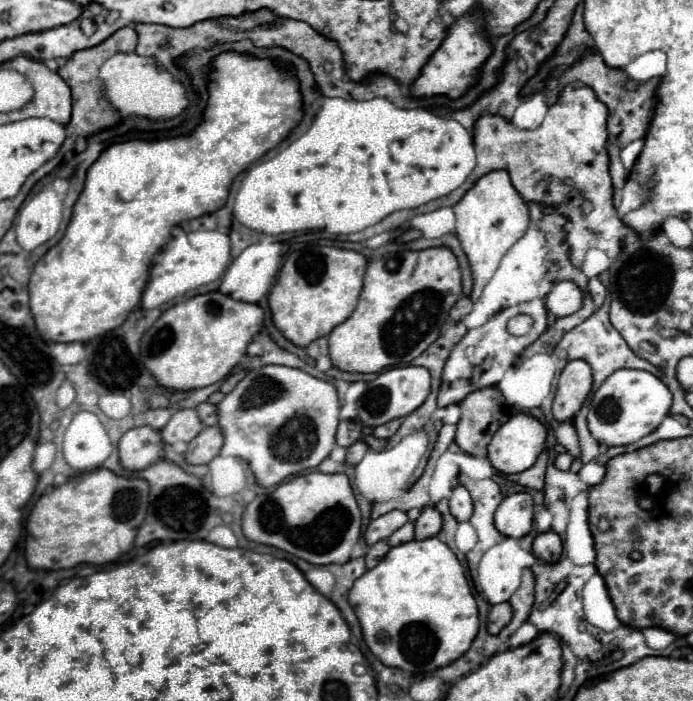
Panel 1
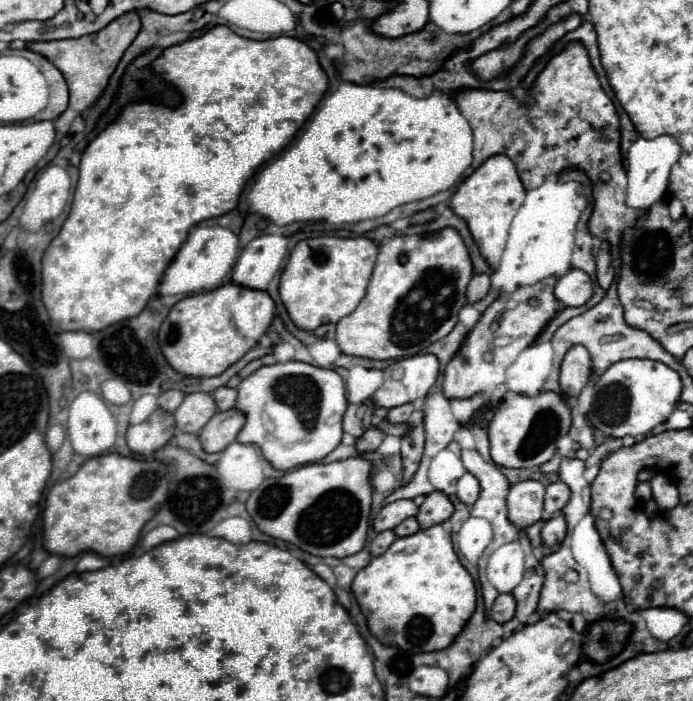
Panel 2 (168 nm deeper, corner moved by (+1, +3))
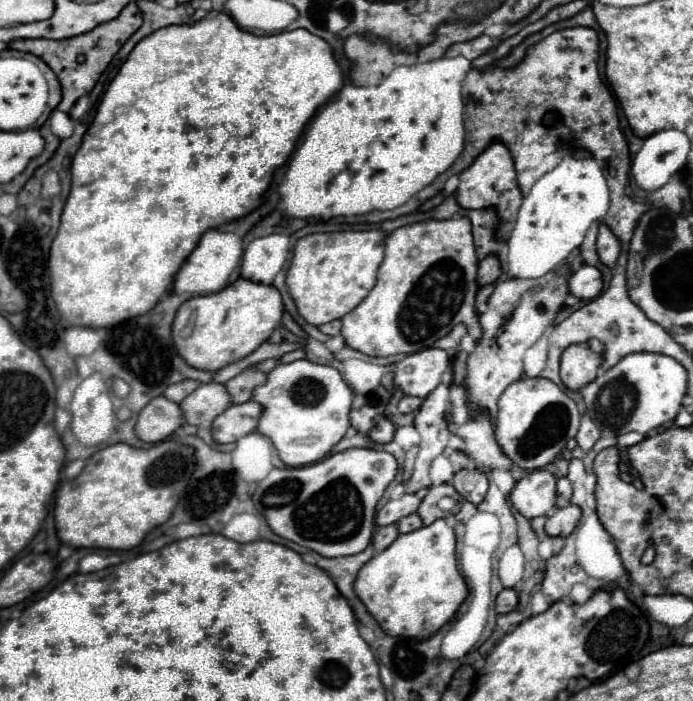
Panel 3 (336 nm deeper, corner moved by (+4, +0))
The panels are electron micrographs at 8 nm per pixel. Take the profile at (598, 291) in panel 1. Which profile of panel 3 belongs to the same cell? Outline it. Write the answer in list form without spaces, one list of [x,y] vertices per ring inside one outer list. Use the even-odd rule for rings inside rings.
[[[600,223],[600,233],[598,233],[598,255],[600,261],[614,267],[618,255],[620,255],[620,241],[618,237],[608,229],[606,223]]]

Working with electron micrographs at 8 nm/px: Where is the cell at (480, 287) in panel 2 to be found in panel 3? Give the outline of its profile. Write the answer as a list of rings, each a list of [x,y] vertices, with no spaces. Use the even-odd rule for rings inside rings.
[[[488,255],[486,259],[480,261],[480,269],[478,269],[478,285],[488,285],[498,281],[498,277],[502,275],[502,267],[498,261],[498,255]]]

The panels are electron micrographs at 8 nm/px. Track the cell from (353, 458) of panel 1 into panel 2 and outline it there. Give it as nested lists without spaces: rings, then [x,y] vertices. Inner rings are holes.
[[[369,428],[359,440],[357,440],[357,450],[359,450],[359,454],[365,454],[365,452],[373,452],[373,450],[377,450],[377,446],[383,442],[383,438],[385,438],[385,434],[381,432],[381,430],[377,430],[377,428]]]

